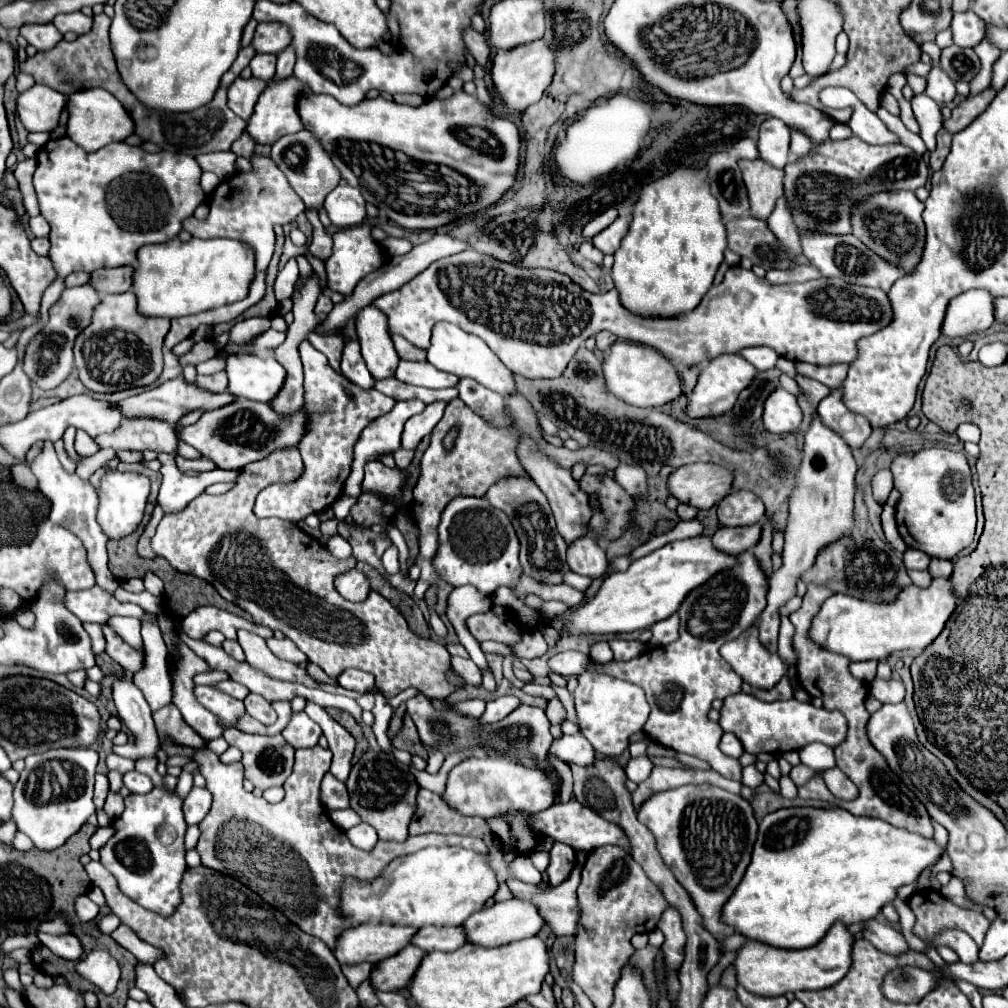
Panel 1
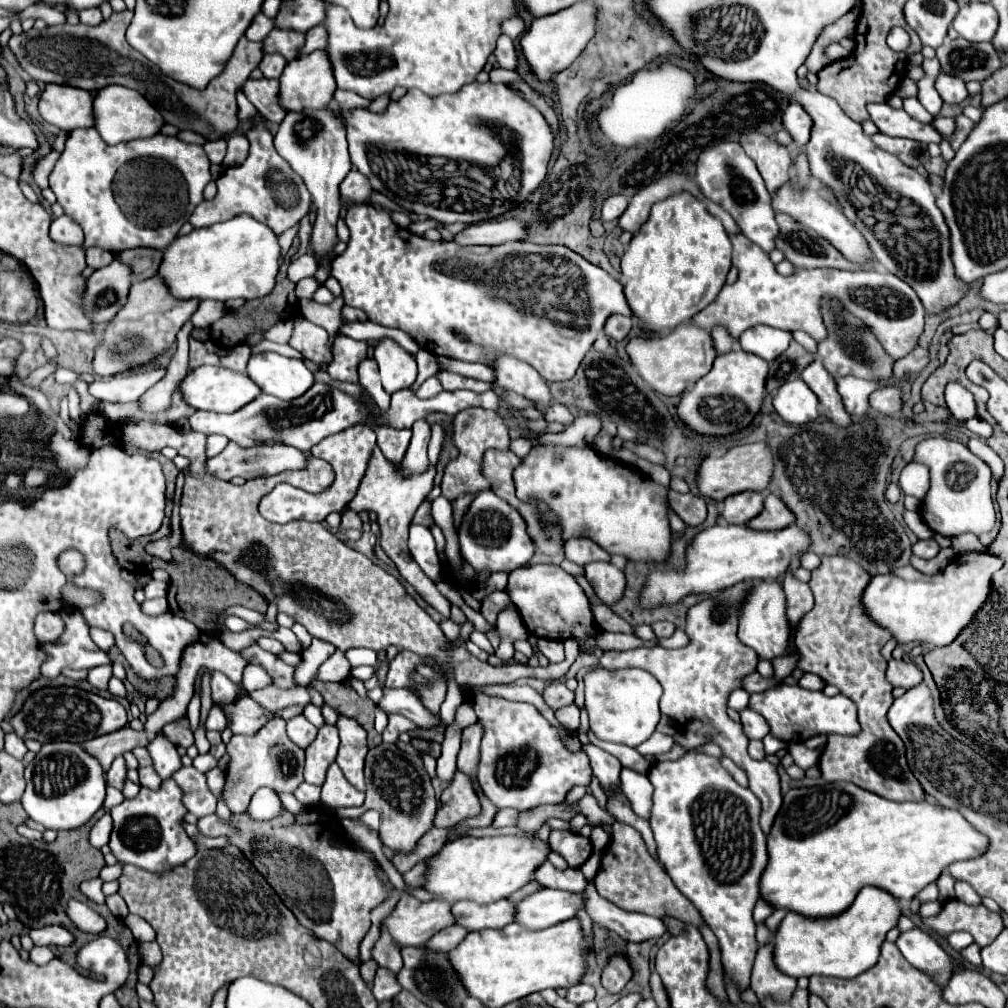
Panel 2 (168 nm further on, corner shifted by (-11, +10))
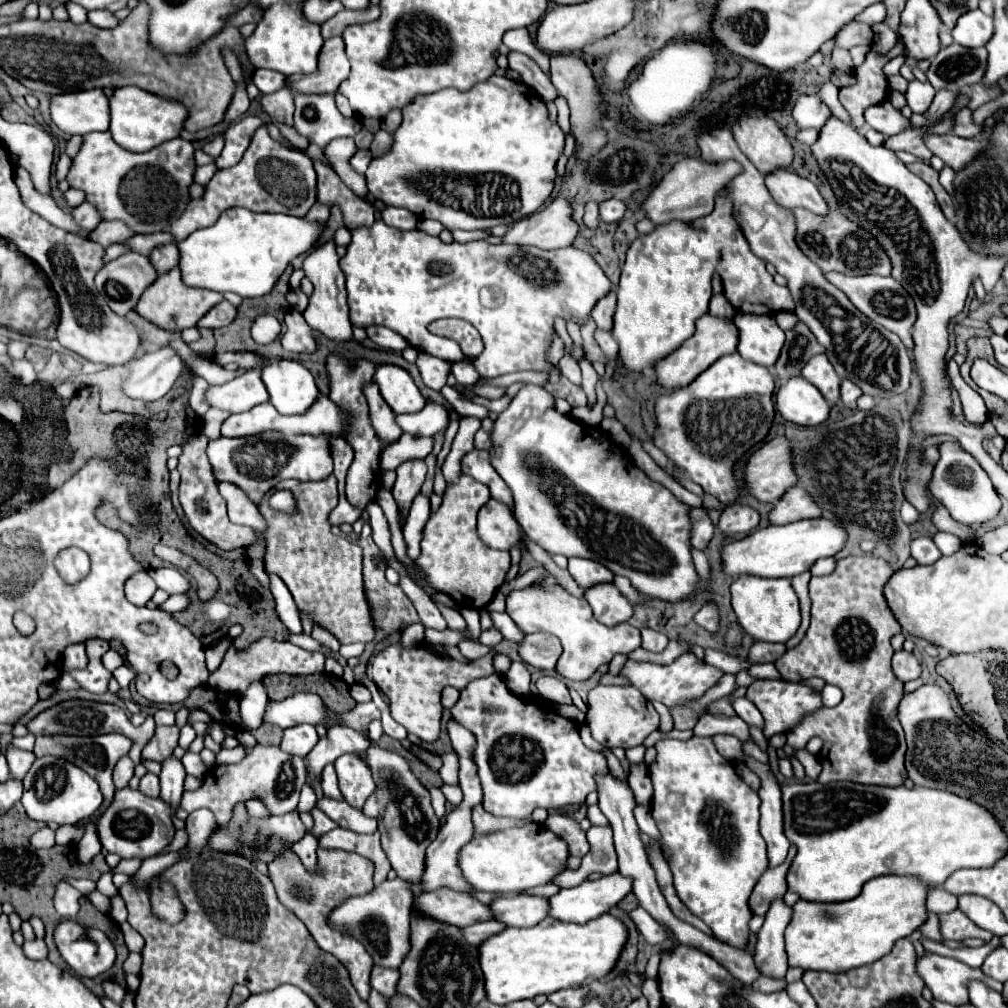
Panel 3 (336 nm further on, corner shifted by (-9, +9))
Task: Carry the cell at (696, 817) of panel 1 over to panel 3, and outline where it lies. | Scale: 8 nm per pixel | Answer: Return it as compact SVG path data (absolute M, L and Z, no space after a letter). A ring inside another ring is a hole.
M667 738L659 740L655 748L657 760L649 766L649 776L655 788L651 814L669 852L667 862L673 872L677 894L695 916L705 920L715 938L745 950L749 920L753 916L749 910L749 896L761 874L767 870L765 840L759 832L759 796L737 776L733 764L717 752L711 738Z

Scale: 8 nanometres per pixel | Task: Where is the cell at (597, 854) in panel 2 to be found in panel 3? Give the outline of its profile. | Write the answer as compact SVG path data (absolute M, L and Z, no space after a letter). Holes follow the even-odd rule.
M589 806L587 818L591 820L593 826L609 826L609 822L607 822L607 818L603 816L603 812L599 810L599 806Z

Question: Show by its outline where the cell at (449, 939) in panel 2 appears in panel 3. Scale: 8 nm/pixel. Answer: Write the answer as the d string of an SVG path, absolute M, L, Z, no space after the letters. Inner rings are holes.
M487 920L487 922L477 922L473 926L467 926L463 928L463 934L465 934L465 940L469 944L483 944L491 934L497 934L501 930L505 930L507 924L505 922L499 922L499 920Z

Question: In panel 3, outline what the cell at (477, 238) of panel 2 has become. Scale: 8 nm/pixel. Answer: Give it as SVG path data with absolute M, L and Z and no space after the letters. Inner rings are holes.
M559 196L547 208L541 208L511 226L511 230L503 236L503 242L557 250L571 246L577 234L579 222L573 218L571 202Z

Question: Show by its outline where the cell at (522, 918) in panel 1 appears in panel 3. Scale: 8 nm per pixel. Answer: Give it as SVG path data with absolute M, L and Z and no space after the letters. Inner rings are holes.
M619 872L609 874L609 876L601 876L599 880L585 880L583 884L575 886L575 888L565 888L559 894L551 896L551 910L549 916L559 918L563 922L577 922L577 924L585 924L601 914L607 914L611 908L615 908L627 894L631 894L633 890L633 880L627 876L621 876Z

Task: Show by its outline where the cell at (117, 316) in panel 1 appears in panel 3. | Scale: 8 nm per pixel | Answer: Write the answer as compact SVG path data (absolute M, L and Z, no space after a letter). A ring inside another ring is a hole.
M173 268L165 274L161 274L157 278L157 282L153 282L153 286L149 286L149 290L145 290L145 294L141 296L139 304L135 306L135 310L151 320L153 324L167 328L167 330L185 330L195 326L215 304L223 302L223 294L221 292L213 292L213 290L203 290L203 288L191 288L183 282L181 278L181 270Z

